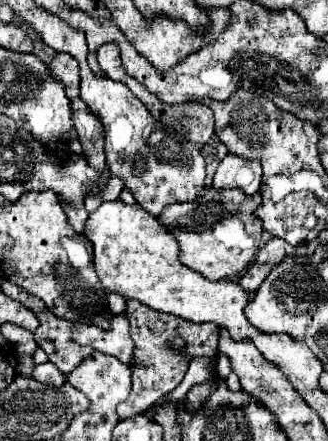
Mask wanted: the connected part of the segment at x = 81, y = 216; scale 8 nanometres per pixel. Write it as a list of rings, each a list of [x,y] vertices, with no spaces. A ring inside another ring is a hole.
[[[82,208],[82,210],[68,210],[66,216],[68,216],[68,220],[70,220],[70,226],[72,226],[78,234],[82,234],[82,232],[84,232],[84,226],[86,226],[86,220],[88,220],[86,208]]]

